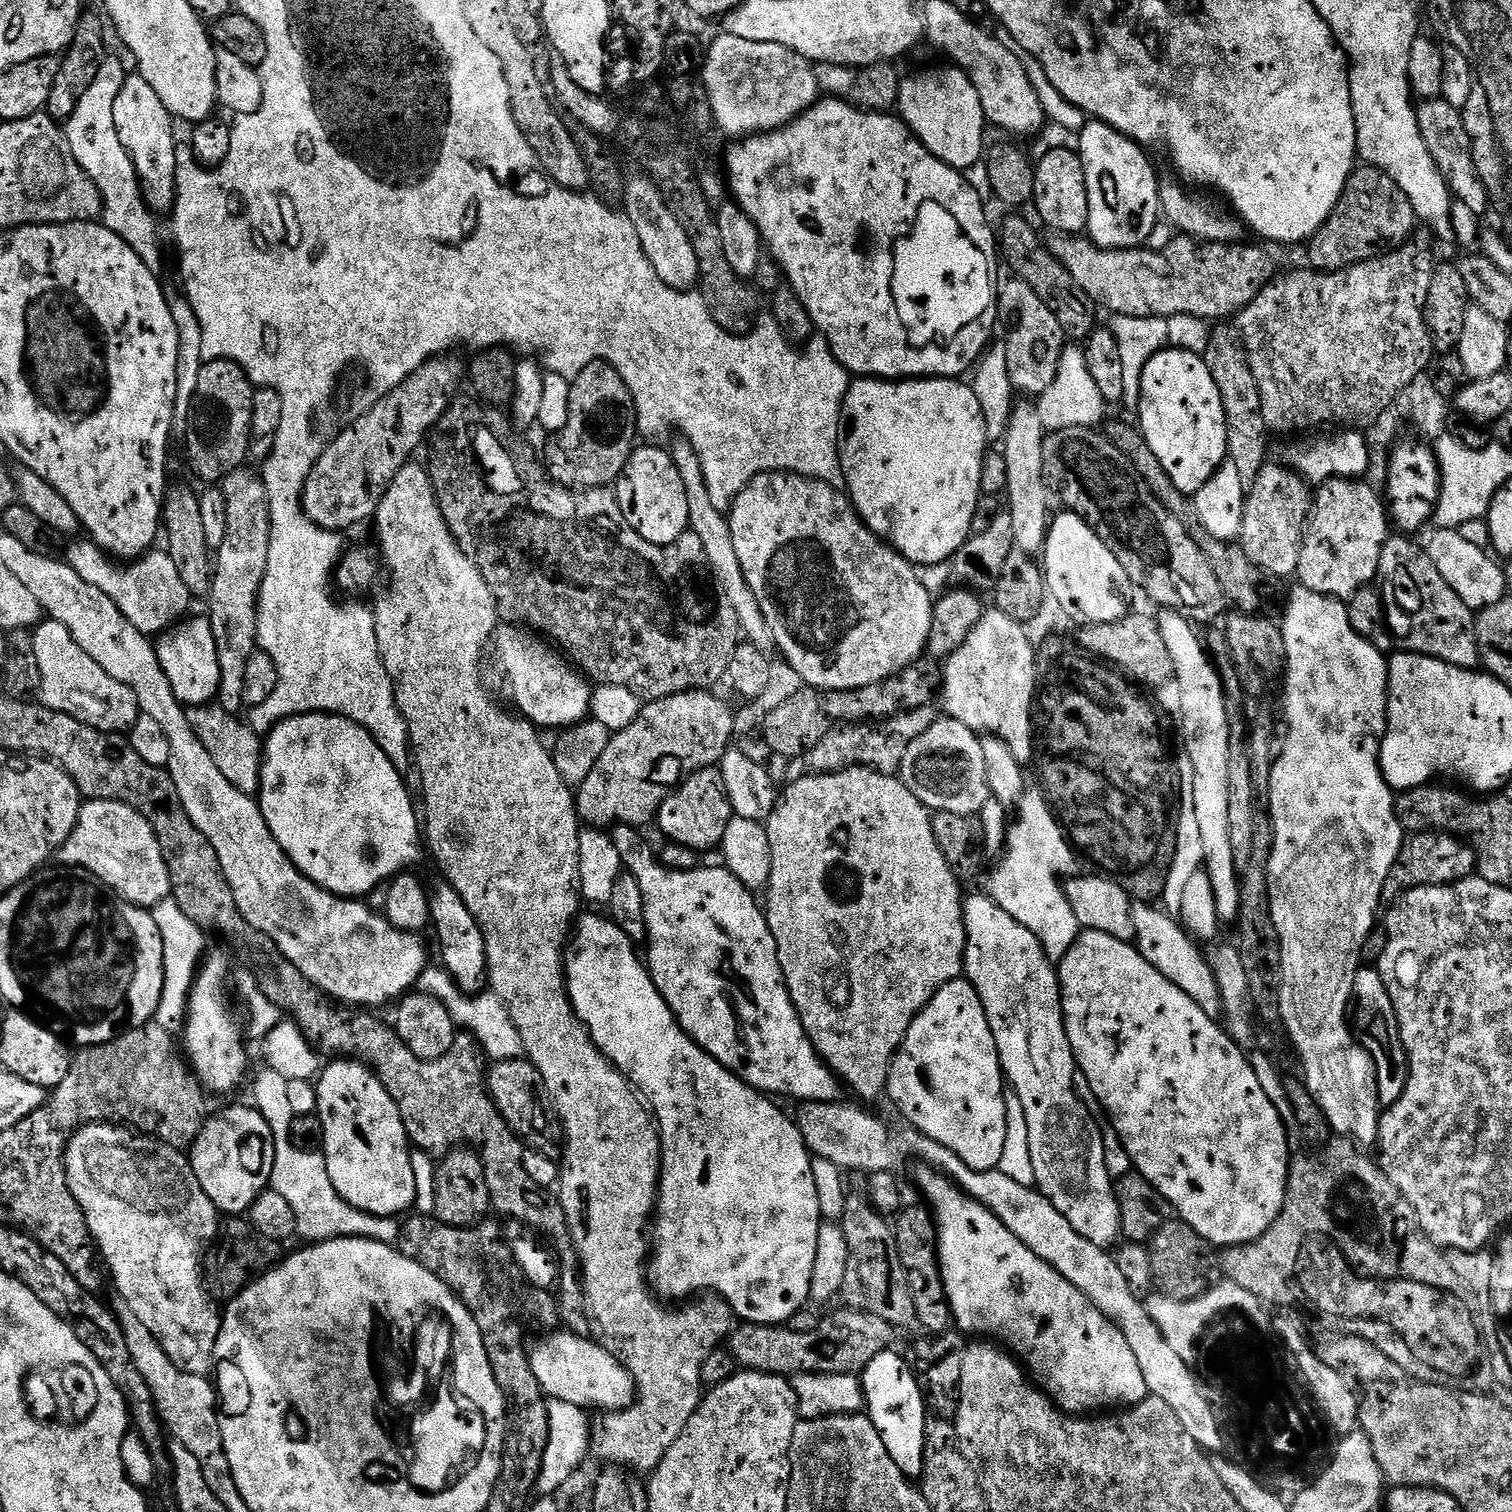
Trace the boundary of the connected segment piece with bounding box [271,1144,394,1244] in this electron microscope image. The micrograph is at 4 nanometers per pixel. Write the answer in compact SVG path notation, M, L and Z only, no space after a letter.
M280 1144L276 1147L276 1157L274 1158L274 1174L272 1175L271 1187L278 1194L282 1194L282 1198L286 1198L286 1202L290 1202L291 1208L294 1209L294 1218L296 1219L296 1231L302 1237L305 1236L305 1241L319 1242L322 1240L343 1240L345 1238L355 1238L358 1240L377 1240L380 1244L392 1244L394 1240L394 1224L391 1216L372 1216L368 1212L358 1210L354 1206L350 1206L342 1198L342 1194L338 1194L338 1190L334 1190L334 1182L330 1182L330 1170L326 1170L326 1162L320 1152L307 1152L306 1150L298 1150L289 1144Z

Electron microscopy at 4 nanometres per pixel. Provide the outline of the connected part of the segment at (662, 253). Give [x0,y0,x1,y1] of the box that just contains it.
[623,174,700,290]

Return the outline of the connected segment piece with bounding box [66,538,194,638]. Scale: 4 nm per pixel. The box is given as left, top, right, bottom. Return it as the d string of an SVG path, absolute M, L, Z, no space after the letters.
M77 539L77 544L69 543L66 548L66 562L90 586L102 590L120 613L127 618L130 626L138 629L142 635L156 638L173 624L189 615L188 607L194 603L190 590L182 582L173 559L166 550L149 550L139 560L117 562L108 553L103 552L91 539Z

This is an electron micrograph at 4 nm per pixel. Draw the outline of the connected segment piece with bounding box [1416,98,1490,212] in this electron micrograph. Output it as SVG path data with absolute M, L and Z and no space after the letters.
M1443 98L1420 100L1416 104L1416 117L1418 130L1422 130L1422 138L1426 141L1426 150L1434 154L1434 162L1444 176L1444 181L1451 188L1453 197L1459 203L1461 200L1472 212L1482 211L1484 203L1489 203L1490 197L1472 161L1472 140L1464 129L1461 109L1450 106L1450 102Z

